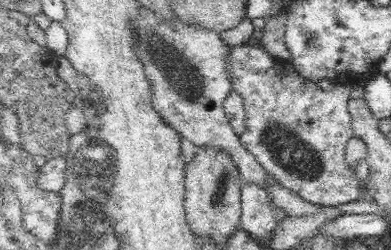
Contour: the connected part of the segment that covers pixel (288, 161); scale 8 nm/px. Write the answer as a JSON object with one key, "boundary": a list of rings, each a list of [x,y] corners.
{"boundary":[[[254,40],[252,42],[242,43],[240,45],[235,45],[230,48],[230,51],[228,52],[228,65],[226,66],[226,69],[228,70],[229,75],[231,75],[231,87],[233,91],[237,92],[237,94],[240,94],[242,96],[242,99],[244,100],[244,111],[246,112],[246,119],[245,119],[245,126],[244,131],[240,134],[240,142],[242,143],[242,147],[247,150],[247,152],[251,153],[255,158],[256,161],[259,162],[259,164],[266,170],[266,173],[271,178],[274,178],[279,185],[281,185],[283,188],[287,188],[289,190],[292,190],[293,192],[296,192],[303,200],[306,200],[307,202],[315,205],[319,205],[321,207],[326,206],[339,206],[339,204],[347,204],[347,202],[351,201],[357,201],[357,200],[363,200],[369,198],[369,194],[367,193],[366,188],[366,182],[365,182],[365,192],[362,192],[362,188],[360,187],[360,182],[358,182],[356,177],[356,171],[355,169],[351,168],[346,162],[344,157],[345,147],[347,146],[347,142],[355,136],[353,127],[352,127],[352,118],[351,113],[349,113],[349,109],[347,109],[347,106],[349,104],[349,95],[352,92],[352,90],[355,88],[352,83],[349,84],[337,84],[334,86],[333,90],[329,90],[329,92],[322,90],[317,86],[317,83],[311,82],[310,80],[307,80],[306,78],[303,78],[297,71],[296,68],[289,62],[289,61],[283,61],[276,59],[274,56],[271,56],[269,52],[266,51],[266,49],[259,44],[258,41]]]}

